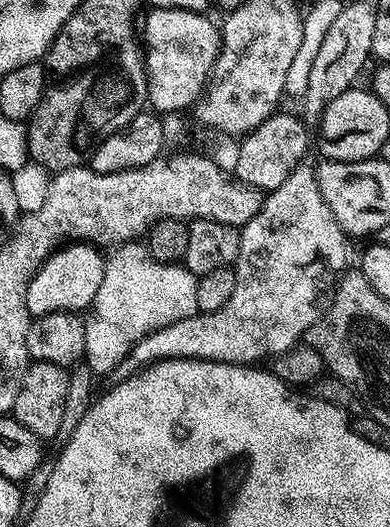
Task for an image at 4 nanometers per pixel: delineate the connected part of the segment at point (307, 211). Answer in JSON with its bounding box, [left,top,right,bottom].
[110,160,349,383]

